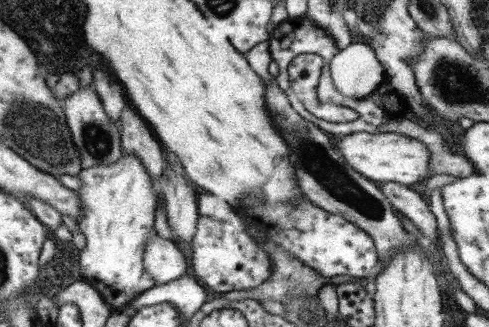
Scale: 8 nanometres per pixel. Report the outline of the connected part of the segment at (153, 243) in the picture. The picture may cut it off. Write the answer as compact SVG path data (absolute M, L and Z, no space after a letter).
M156 234L144 248L144 270L154 280L155 285L164 285L186 273L188 263L182 248L172 239L164 239Z

